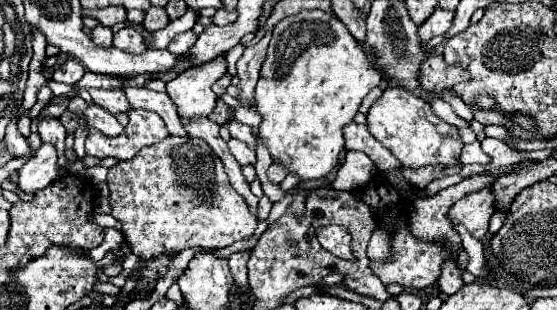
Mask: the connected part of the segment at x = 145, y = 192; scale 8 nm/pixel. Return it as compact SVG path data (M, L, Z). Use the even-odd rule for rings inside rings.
M167 136L163 142L139 150L131 160L117 162L109 168L109 206L111 216L121 222L121 230L139 258L153 258L161 252L181 252L191 246L225 248L237 240L249 240L255 234L257 218L249 214L247 202L233 190L221 160L209 144L191 136Z

